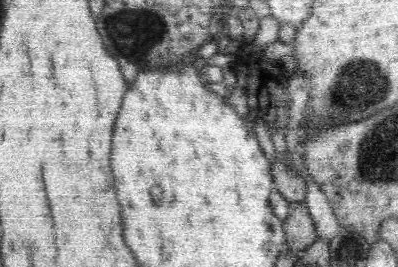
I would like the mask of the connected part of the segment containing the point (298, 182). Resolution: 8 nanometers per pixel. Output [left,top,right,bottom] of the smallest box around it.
[271,155,307,206]

